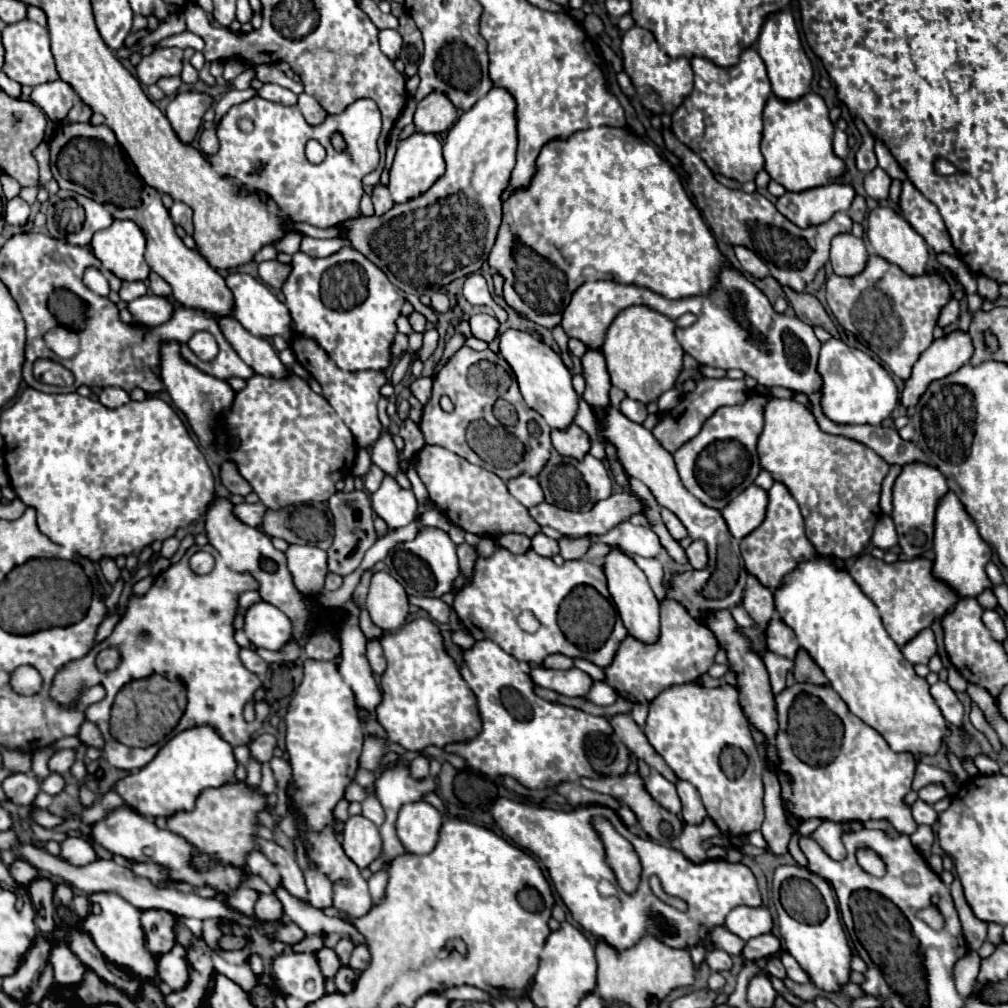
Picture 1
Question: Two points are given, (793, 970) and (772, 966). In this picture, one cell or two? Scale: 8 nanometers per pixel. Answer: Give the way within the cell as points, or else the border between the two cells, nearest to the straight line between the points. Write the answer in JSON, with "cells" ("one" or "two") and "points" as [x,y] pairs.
{"cells":"two","points":[[780,958],[781,963],[784,965],[784,968],[786,969],[787,977]]}

